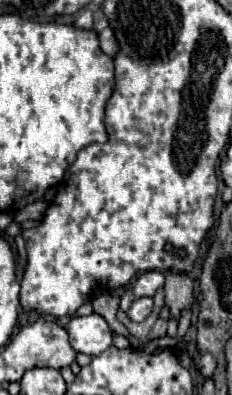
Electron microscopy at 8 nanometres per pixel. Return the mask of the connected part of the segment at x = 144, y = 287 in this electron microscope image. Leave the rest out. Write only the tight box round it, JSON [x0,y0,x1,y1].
[133,270,165,298]

